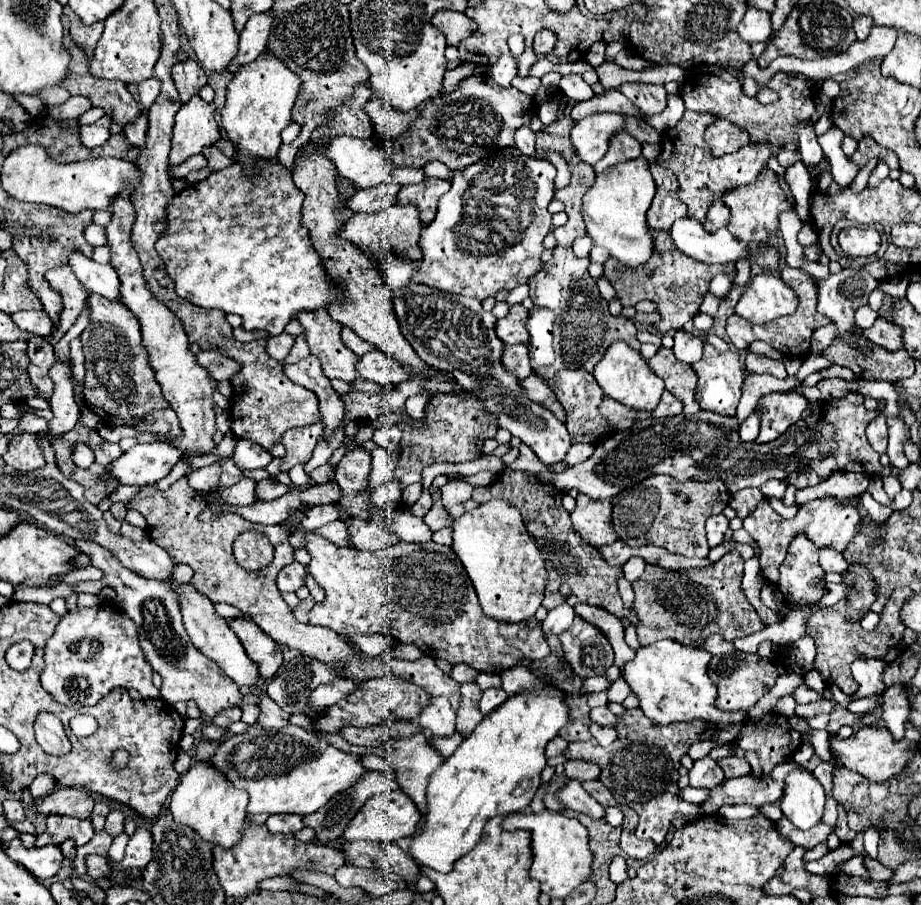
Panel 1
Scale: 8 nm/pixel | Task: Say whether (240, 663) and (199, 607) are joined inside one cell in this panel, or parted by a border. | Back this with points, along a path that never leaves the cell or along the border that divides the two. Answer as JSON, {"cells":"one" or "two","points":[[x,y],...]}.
{"cells":"one","points":[[213,635]]}

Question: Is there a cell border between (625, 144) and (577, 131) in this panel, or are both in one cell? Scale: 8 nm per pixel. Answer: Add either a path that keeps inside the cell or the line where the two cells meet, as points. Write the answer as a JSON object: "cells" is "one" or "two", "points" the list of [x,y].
{"cells":"two","points":[[594,166],[605,156],[605,153],[609,148],[611,137],[613,137],[615,133],[624,130]]}

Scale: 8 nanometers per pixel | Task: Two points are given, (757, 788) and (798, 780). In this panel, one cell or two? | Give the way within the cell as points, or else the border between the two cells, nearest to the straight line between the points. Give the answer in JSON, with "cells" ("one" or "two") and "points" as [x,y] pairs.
{"cells":"two","points":[[780,802],[783,796],[783,789],[787,775],[791,771],[794,771],[796,768],[801,767]]}

